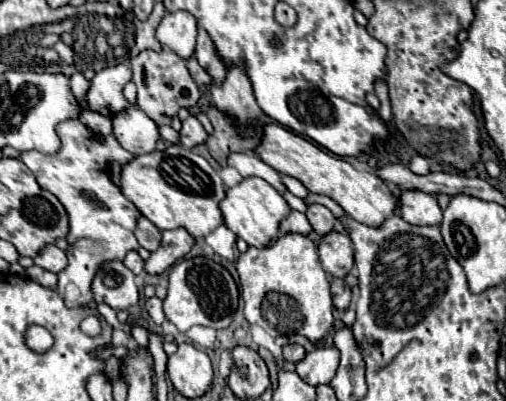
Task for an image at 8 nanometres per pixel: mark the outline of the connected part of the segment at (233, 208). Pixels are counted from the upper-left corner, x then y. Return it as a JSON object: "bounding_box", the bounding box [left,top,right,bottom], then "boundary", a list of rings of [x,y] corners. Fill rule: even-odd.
{"bounding_box":[219,177,291,247],"boundary":[[[247,177],[237,187],[227,189],[225,199],[219,203],[225,225],[253,247],[267,247],[279,237],[279,223],[291,213],[291,207],[267,181],[259,177]]]}

